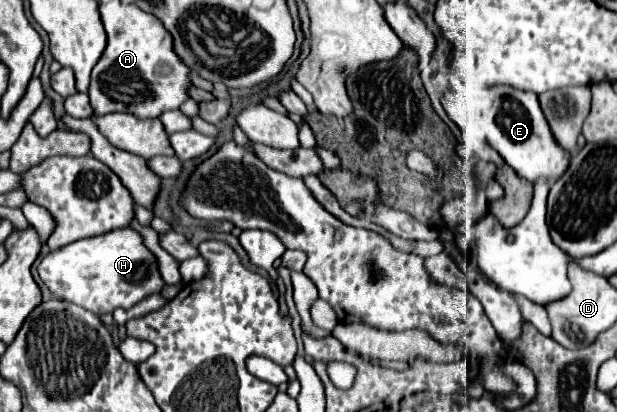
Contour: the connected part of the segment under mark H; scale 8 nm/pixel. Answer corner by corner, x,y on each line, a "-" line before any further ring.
131,226
95,238
83,238
49,252
39,264
39,276
57,298
73,302
95,316
111,314
115,308
131,308
165,286
155,254

